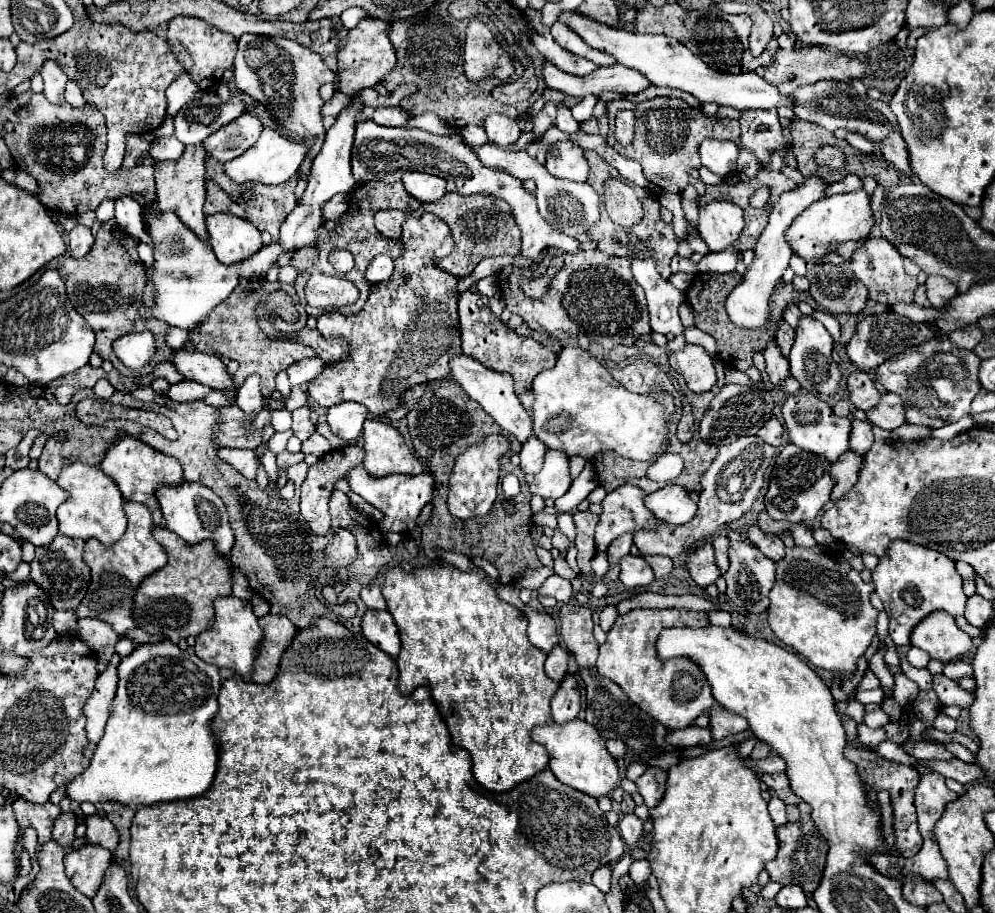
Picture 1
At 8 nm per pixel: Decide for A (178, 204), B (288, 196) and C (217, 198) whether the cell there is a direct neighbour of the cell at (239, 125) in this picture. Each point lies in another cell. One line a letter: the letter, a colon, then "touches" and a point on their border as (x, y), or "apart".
A: touches (204, 149)
B: touches (215, 159)
C: apart

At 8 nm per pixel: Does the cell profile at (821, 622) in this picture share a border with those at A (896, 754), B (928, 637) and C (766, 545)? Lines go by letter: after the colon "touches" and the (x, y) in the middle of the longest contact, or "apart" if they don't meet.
A: apart
B: apart
C: touches (783, 557)

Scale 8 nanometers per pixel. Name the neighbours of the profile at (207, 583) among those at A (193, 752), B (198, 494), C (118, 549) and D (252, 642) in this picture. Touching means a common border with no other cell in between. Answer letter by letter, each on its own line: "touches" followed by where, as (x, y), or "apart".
A: touches (171, 641)
B: touches (194, 544)
C: touches (150, 574)
D: touches (218, 598)

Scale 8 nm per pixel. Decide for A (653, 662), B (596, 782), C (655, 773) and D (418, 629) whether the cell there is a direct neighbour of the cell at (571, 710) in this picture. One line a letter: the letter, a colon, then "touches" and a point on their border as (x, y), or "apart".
A: apart
B: touches (562, 722)
C: apart
D: touches (550, 701)

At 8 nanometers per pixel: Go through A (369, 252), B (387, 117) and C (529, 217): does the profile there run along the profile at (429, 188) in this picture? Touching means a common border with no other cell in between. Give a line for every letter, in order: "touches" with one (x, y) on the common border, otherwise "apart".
A: touches (409, 193)
B: apart
C: touches (423, 172)

